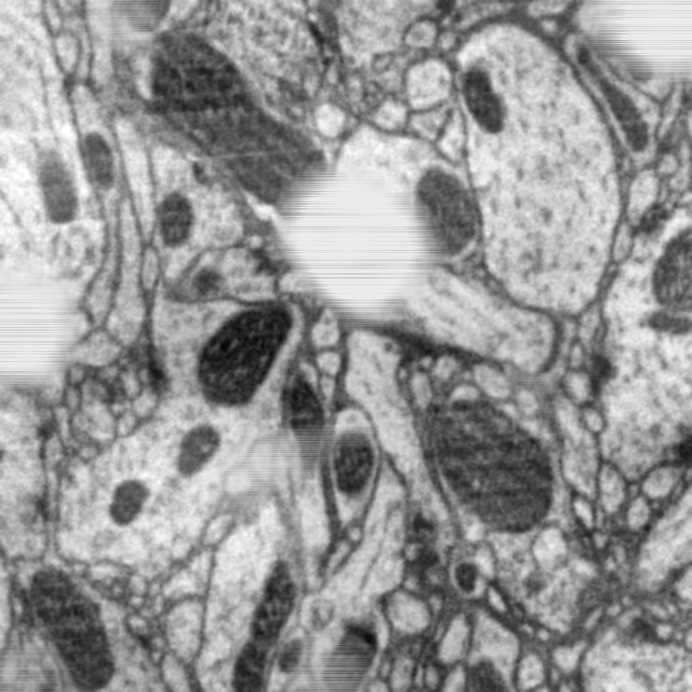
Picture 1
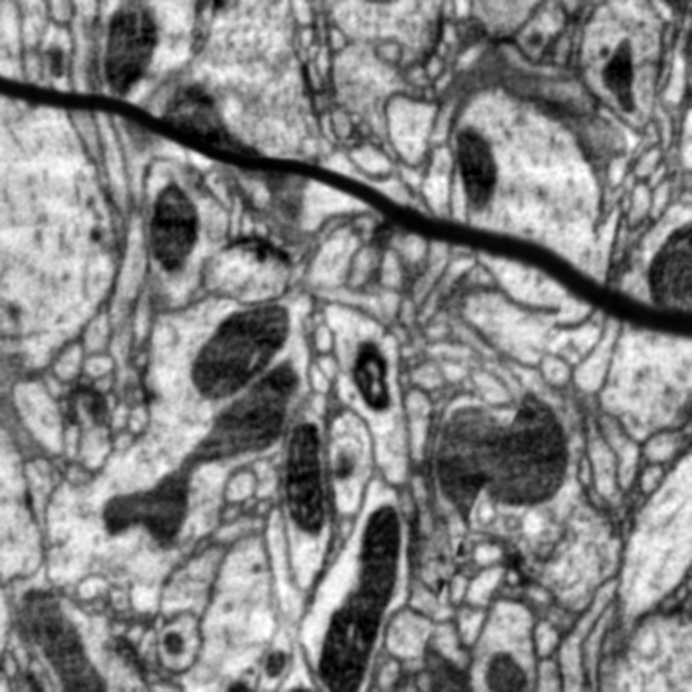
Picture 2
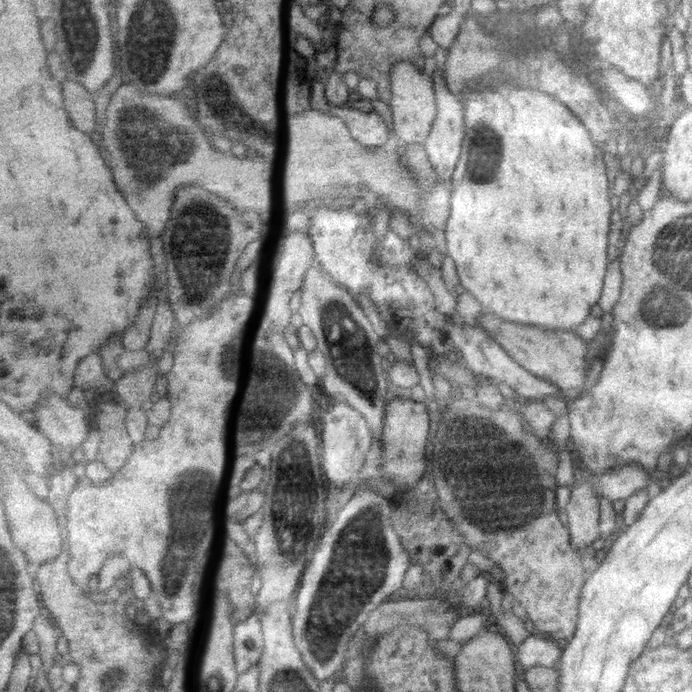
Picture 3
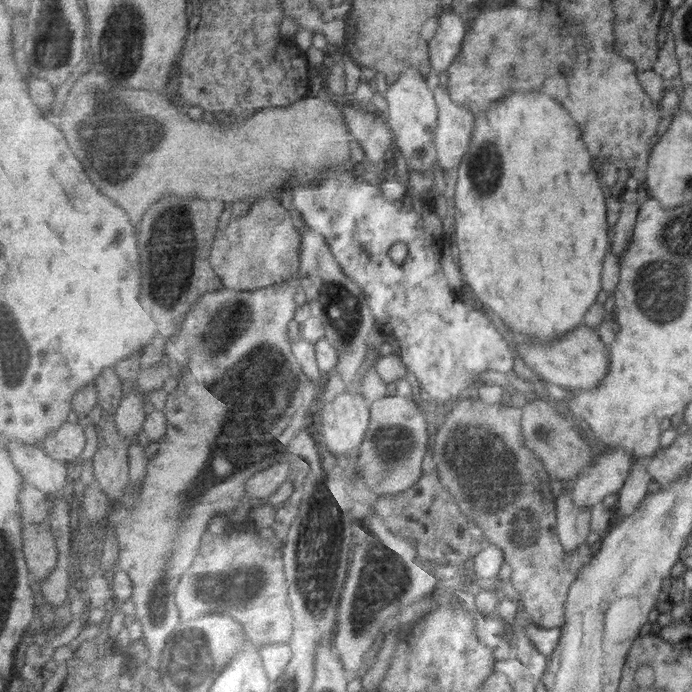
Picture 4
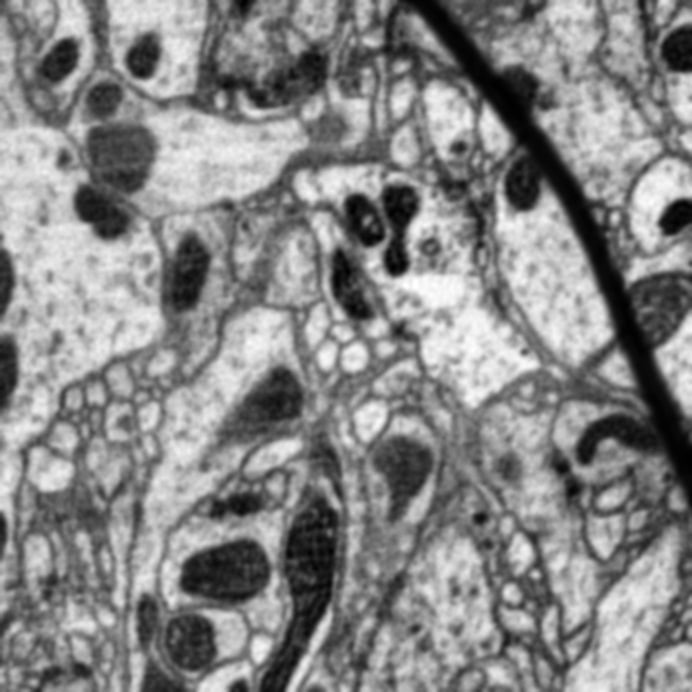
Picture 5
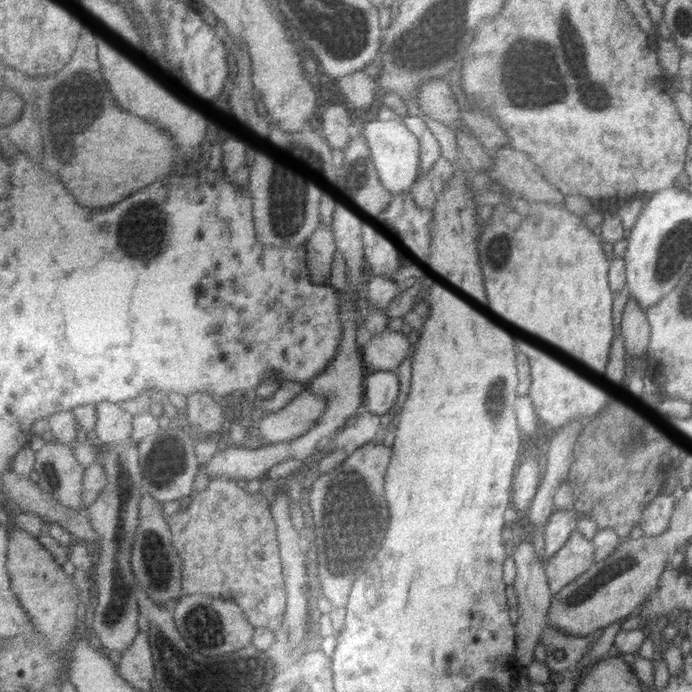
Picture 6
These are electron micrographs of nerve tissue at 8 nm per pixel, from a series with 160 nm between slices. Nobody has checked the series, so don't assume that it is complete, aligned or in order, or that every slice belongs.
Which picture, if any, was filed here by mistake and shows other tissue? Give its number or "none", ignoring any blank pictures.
none

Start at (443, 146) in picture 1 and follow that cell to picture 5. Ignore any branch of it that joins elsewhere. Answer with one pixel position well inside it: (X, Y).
(501, 134)

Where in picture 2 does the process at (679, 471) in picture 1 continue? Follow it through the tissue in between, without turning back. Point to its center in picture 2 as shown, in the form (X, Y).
(666, 447)

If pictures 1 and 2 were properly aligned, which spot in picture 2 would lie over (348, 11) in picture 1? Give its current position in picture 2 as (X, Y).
(336, 41)

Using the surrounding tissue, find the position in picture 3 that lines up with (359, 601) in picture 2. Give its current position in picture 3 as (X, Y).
(346, 586)

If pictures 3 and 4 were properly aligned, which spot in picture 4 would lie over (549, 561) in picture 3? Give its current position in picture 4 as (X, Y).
(546, 551)

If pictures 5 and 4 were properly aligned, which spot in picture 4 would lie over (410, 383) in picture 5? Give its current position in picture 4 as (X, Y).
(385, 380)

